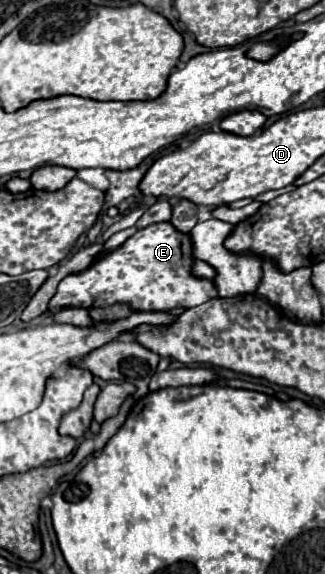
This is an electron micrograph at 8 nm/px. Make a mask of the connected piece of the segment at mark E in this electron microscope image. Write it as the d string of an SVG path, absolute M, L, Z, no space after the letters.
M156 223L156 225L140 229L122 247L104 255L96 263L92 263L84 273L68 275L66 279L62 279L58 285L58 293L50 301L50 309L60 309L60 307L86 307L86 309L90 309L90 307L106 307L112 303L130 303L130 307L136 311L170 311L176 307L190 309L190 307L202 305L204 301L218 297L214 283L208 279L194 277L190 273L190 267L192 267L190 237L178 233L170 223Z

